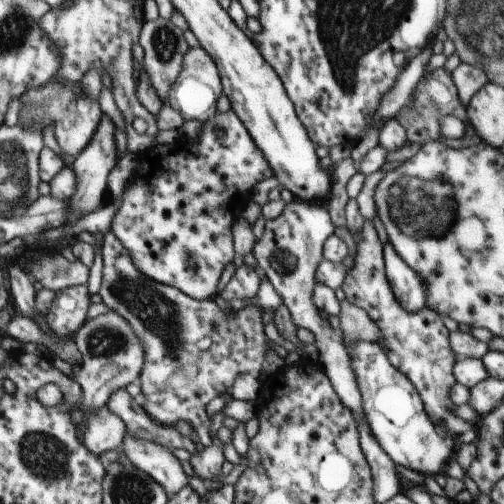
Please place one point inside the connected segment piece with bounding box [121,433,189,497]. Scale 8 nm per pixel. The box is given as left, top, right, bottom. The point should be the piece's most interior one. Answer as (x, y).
(159, 462)

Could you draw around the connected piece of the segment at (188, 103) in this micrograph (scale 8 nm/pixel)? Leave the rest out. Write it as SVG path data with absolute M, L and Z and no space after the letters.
M193 48L186 54L182 74L177 82L171 85L169 98L165 101L174 110L178 110L184 120L200 120L205 122L216 113L216 102L222 96L223 86L213 58L204 49Z

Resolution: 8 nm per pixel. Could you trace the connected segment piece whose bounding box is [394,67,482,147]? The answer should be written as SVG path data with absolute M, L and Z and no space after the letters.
M444 67L425 74L425 76L420 79L418 86L415 87L415 92L416 94L413 94L410 102L394 116L406 129L408 142L412 141L413 143L424 145L427 142L441 139L442 142L445 142L451 147L469 147L476 146L482 141L471 127L466 128L464 134L459 139L441 136L441 118L452 115L458 118L458 120L461 120L465 125L468 125L469 122L466 107L460 102L451 73Z

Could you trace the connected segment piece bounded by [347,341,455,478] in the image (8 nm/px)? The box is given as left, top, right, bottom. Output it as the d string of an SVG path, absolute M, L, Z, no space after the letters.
M359 342L349 352L363 409L380 446L396 465L402 464L424 476L445 474L445 466L455 456L454 448L440 435L425 411L423 400L410 379L396 370L378 343Z

